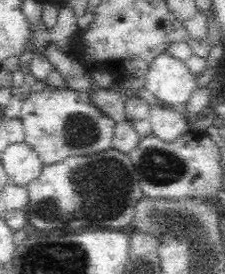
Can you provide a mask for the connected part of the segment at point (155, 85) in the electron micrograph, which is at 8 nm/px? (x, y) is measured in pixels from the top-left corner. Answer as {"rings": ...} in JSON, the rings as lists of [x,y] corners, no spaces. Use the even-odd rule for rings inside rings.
{"rings":[[[172,55],[156,58],[148,72],[148,90],[167,107],[186,107],[197,89],[196,77]]]}

